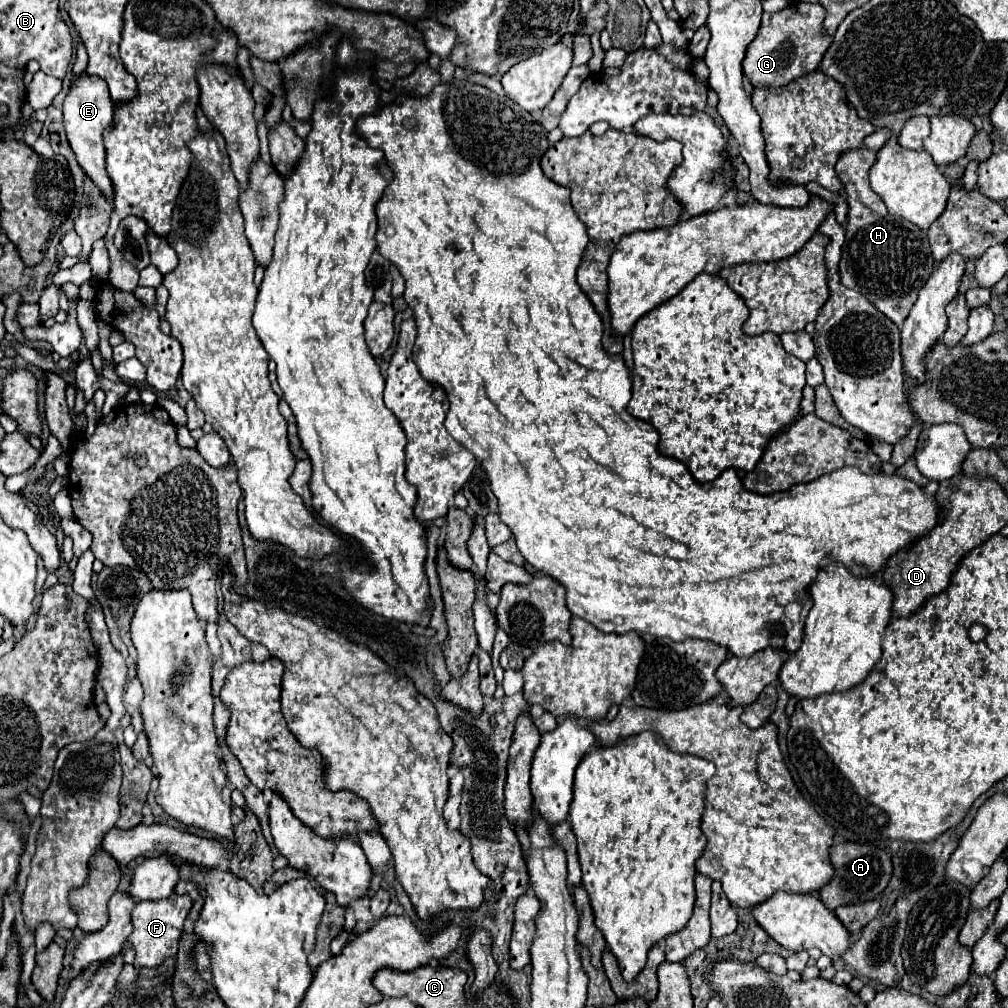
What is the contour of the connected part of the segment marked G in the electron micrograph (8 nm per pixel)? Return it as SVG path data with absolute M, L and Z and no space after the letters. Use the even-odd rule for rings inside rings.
M797 1L783 11L763 13L761 29L755 41L747 47L743 73L751 79L755 87L761 85L787 85L795 77L803 77L819 67L823 53L829 49L833 37L825 33L823 21L827 17L827 9L823 5Z

